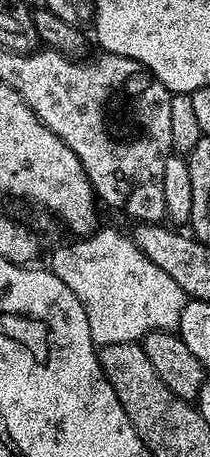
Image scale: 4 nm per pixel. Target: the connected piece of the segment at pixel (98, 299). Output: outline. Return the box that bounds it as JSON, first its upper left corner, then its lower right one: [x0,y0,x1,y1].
[49,226,187,347]

